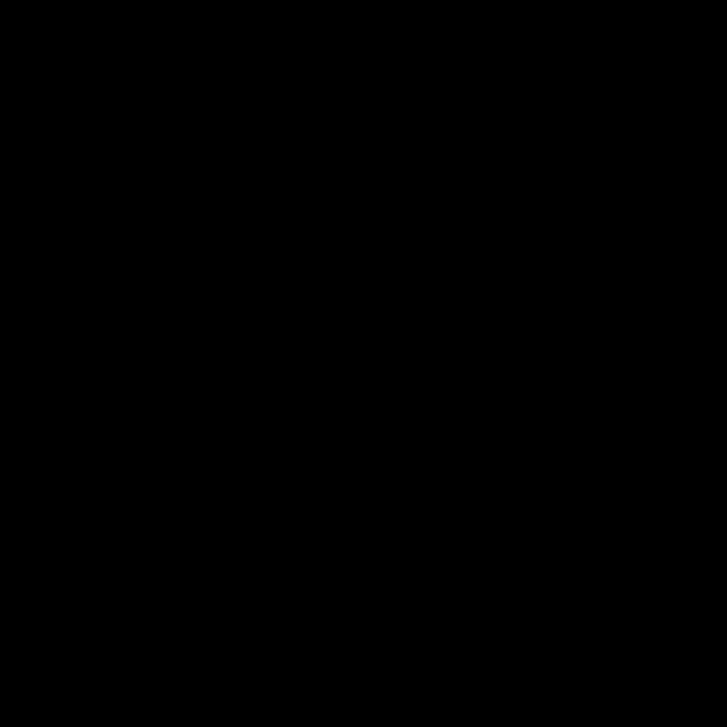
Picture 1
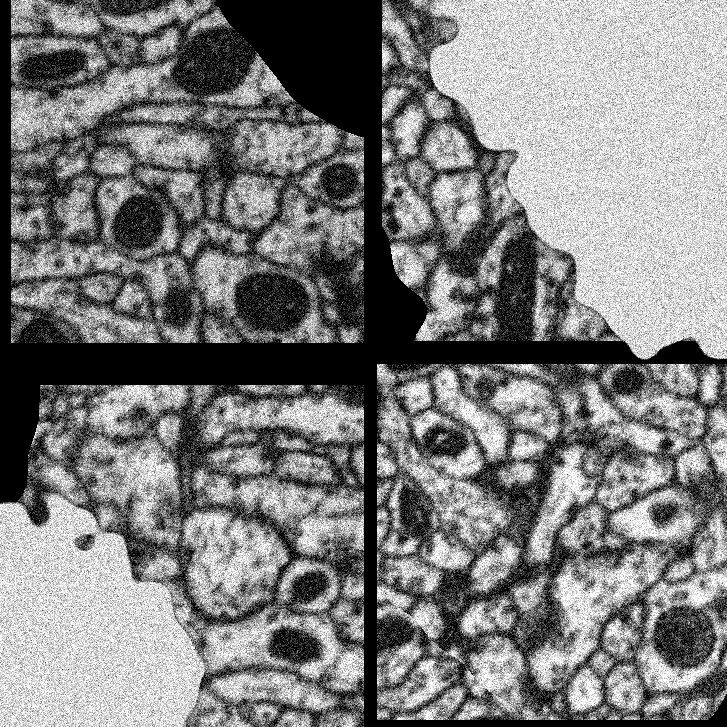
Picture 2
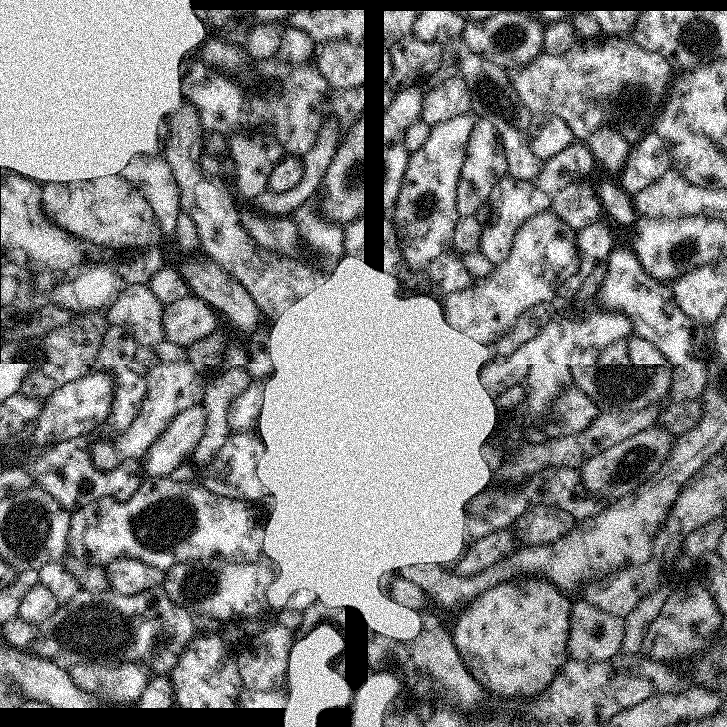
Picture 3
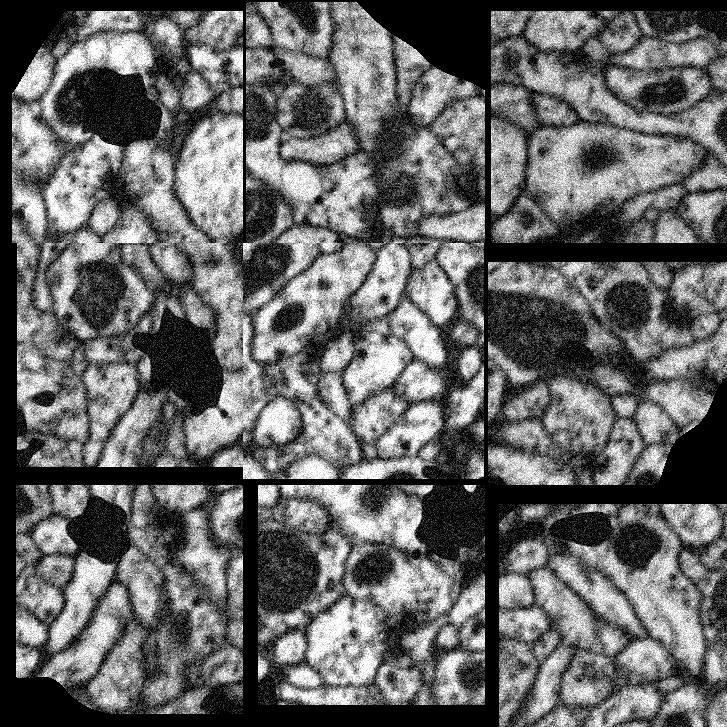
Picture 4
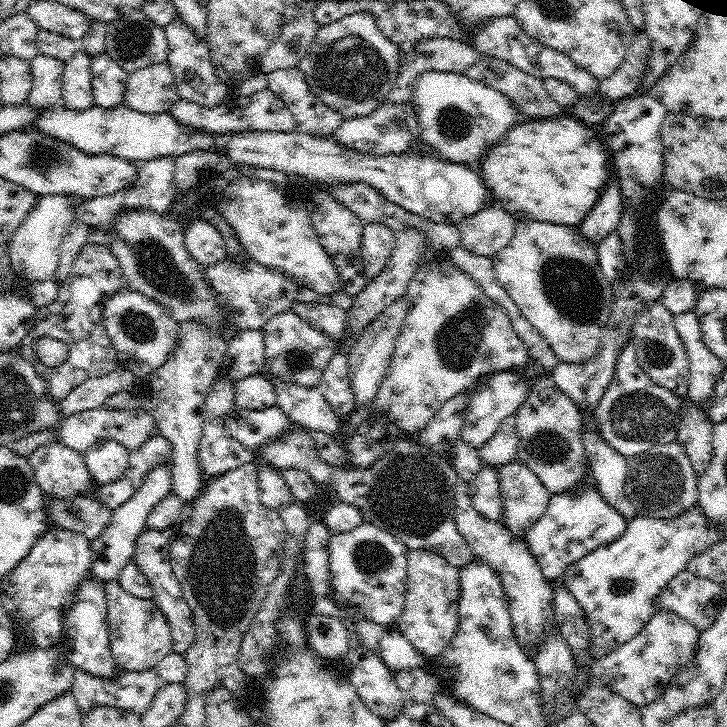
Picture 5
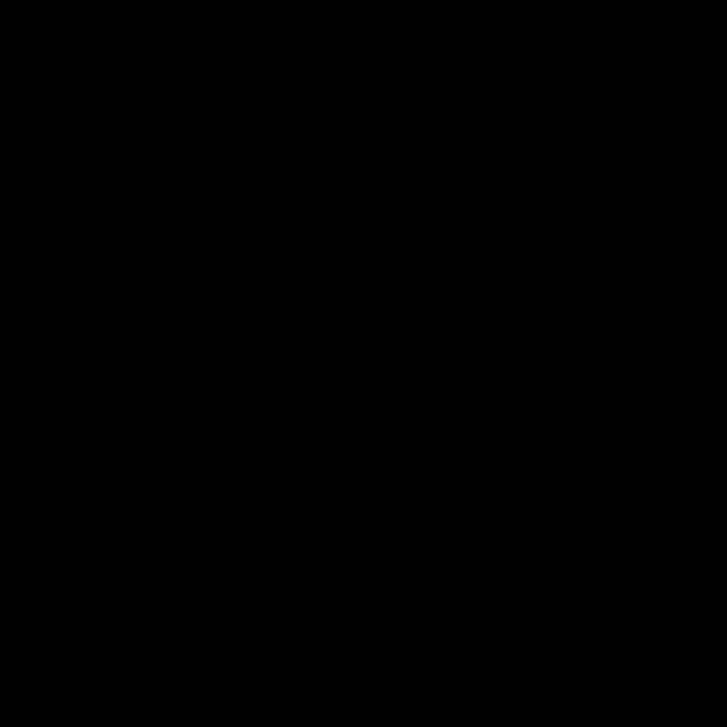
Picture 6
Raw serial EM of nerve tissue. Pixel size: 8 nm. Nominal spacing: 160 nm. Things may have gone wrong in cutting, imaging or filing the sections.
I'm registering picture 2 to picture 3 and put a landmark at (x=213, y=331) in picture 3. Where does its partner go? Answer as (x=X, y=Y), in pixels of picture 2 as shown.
(x=444, y=158)

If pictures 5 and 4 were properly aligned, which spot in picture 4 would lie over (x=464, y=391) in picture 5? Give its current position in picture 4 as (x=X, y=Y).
(x=670, y=534)

